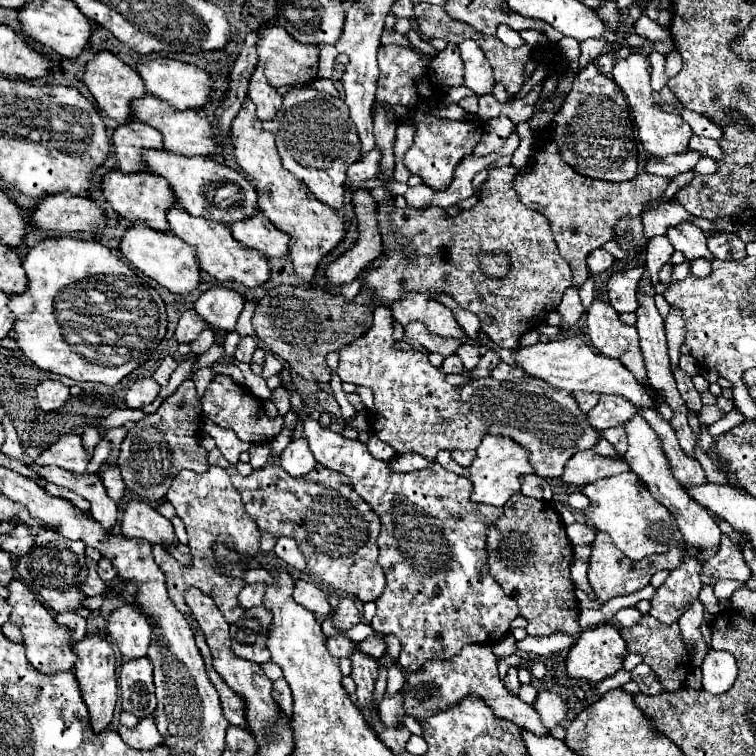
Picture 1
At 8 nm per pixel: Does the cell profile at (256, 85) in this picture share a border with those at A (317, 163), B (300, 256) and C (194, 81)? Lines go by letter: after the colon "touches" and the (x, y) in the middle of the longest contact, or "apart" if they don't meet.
A: touches (276, 112)
B: touches (255, 108)
C: apart

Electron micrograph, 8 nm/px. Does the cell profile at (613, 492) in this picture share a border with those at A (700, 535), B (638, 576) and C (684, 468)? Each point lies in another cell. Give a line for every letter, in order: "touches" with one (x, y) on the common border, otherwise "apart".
A: touches (660, 503)
B: touches (627, 555)
C: apart

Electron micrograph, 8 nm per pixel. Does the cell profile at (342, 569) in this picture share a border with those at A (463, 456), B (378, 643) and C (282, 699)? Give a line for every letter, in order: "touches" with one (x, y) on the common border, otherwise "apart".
A: apart
B: apart
C: apart

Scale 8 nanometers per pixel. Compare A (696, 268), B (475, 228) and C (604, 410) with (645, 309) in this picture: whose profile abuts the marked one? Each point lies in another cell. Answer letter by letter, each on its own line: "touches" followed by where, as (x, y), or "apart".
A: apart
B: apart
C: apart

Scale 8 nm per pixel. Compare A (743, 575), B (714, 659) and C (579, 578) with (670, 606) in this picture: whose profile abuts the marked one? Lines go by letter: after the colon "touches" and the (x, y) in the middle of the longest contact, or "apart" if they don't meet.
A: touches (700, 574)
B: apart
C: apart

